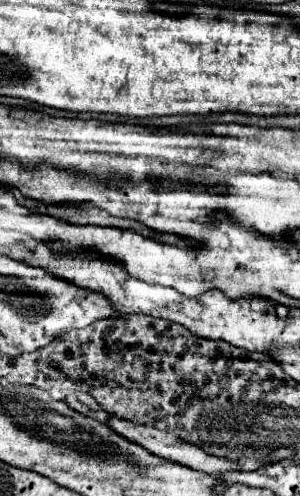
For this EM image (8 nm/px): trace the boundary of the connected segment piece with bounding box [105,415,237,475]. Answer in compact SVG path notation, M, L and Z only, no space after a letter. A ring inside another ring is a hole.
M111 415L105 423L111 425L111 429L113 429L115 433L119 433L121 437L127 437L129 441L135 441L137 445L143 445L149 453L155 453L157 457L167 457L169 461L175 461L175 463L187 465L187 467L191 467L191 469L195 469L195 471L203 471L203 473L215 475L215 473L223 473L223 471L237 469L237 463L235 463L235 461L229 461L229 459L223 459L223 457L207 455L207 453L205 453L203 449L199 449L197 445L179 439L175 433L159 431L159 429L155 429L155 427L151 427L151 425L135 425L133 421L123 421L121 417L115 417L115 415Z

